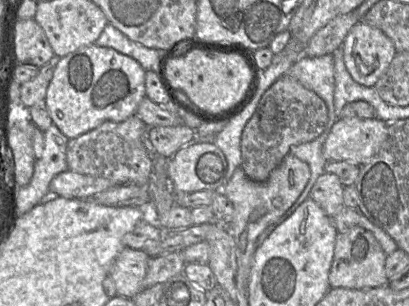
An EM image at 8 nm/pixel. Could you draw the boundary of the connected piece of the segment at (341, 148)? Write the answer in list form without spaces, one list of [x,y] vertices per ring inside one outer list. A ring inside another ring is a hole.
[[[338,118],[323,146],[328,161],[347,161],[361,166],[378,151],[388,123],[378,118]]]

